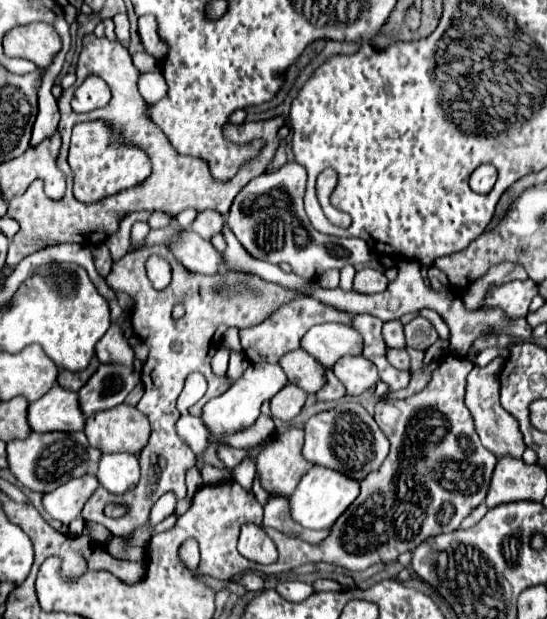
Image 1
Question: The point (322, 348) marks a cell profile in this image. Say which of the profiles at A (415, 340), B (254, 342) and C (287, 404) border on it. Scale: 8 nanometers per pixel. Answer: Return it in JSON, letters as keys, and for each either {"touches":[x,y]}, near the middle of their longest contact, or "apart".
{"A":"apart","B":{"touches":[320,323]},"C":"apart"}

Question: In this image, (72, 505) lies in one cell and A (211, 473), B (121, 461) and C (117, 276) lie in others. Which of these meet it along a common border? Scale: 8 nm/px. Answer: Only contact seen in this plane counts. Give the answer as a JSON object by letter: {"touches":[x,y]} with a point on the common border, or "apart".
{"A":"apart","B":{"touches":[97,479]},"C":{"touches":[87,500]}}

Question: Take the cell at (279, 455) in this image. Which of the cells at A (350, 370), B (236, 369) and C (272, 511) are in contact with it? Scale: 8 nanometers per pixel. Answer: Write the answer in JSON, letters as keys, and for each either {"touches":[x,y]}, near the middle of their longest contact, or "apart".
{"A":"apart","B":"apart","C":{"touches":[279,495]}}

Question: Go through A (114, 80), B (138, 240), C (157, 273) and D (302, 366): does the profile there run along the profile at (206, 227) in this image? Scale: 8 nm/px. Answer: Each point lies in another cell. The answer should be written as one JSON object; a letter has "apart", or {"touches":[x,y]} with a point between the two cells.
{"A":{"touches":[214,210]},"B":"apart","C":"apart","D":"apart"}

